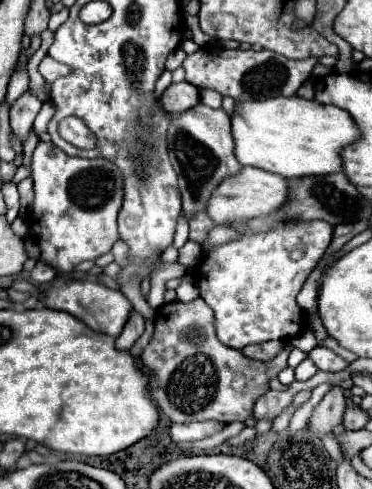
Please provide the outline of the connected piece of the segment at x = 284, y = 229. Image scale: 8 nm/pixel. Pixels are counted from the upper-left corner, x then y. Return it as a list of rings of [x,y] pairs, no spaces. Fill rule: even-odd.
[[[206,211],[196,213],[188,223],[190,223],[190,241],[198,243],[204,249],[204,259],[198,269],[198,289],[200,297],[214,311],[214,327],[218,339],[232,349],[244,349],[250,343],[262,343],[272,339],[290,341],[292,337],[296,337],[304,327],[304,311],[296,303],[296,295],[300,293],[310,271],[318,265],[328,245],[332,243],[334,227],[326,221],[284,221],[272,227],[270,231],[254,233],[248,229],[248,223],[232,221],[230,227],[238,233],[238,237],[222,245],[210,245],[208,233],[218,225],[208,217],[208,213]]]

